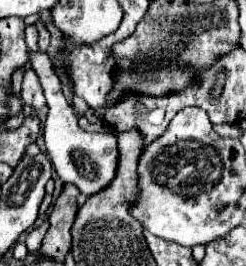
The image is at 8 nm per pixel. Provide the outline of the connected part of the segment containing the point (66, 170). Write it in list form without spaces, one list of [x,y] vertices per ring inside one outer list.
[[[34,24],[26,26],[26,44],[30,48],[30,64],[36,70],[36,74],[40,76],[40,82],[42,82],[42,88],[46,94],[46,102],[48,102],[48,118],[44,122],[44,140],[46,140],[50,162],[52,162],[54,170],[58,172],[58,176],[62,178],[62,182],[72,182],[74,186],[78,186],[78,190],[82,194],[92,196],[98,190],[102,190],[104,186],[108,186],[116,174],[116,164],[118,164],[116,134],[114,132],[102,132],[102,134],[86,132],[78,126],[74,108],[68,104],[66,96],[62,94],[62,84],[52,68],[52,60],[48,58],[48,54],[38,54],[36,40],[38,40],[36,26]]]

